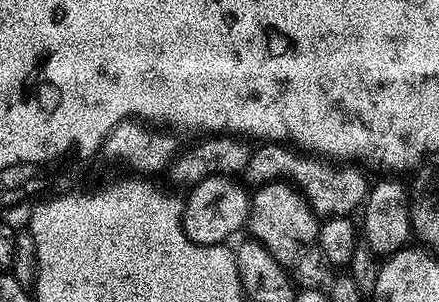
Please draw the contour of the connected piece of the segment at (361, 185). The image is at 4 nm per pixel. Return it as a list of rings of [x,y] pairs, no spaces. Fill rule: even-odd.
[[[264,141],[262,144],[256,145],[249,156],[249,164],[245,164],[241,178],[248,187],[258,188],[269,184],[270,182],[285,182],[295,187],[311,210],[320,219],[328,218],[346,218],[354,215],[362,207],[367,200],[367,192],[369,189],[369,181],[363,174],[364,171],[355,164],[336,164],[331,160],[324,160],[318,156],[312,156],[306,152],[300,152],[298,149],[292,148],[287,144],[277,142]]]

